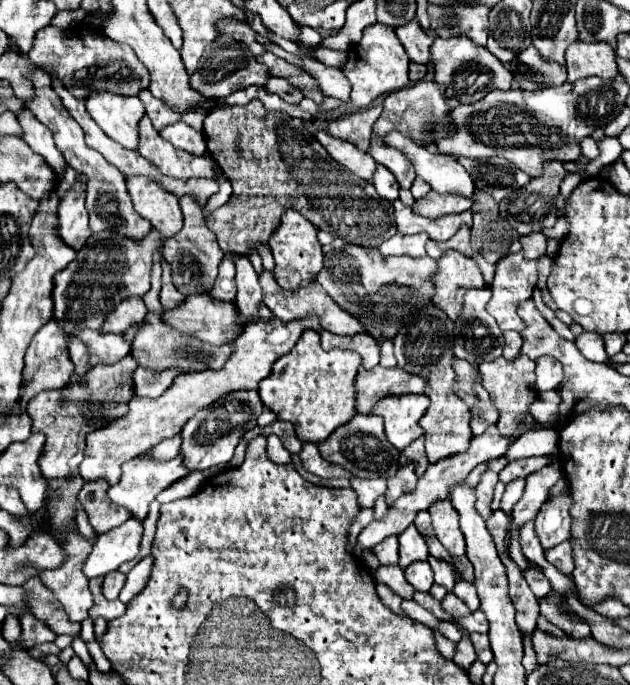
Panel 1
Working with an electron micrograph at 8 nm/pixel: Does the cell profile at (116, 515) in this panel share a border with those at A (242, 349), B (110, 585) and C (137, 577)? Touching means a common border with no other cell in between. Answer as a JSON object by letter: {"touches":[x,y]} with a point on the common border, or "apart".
{"A":{"touches":[100,478]},"B":"apart","C":"apart"}

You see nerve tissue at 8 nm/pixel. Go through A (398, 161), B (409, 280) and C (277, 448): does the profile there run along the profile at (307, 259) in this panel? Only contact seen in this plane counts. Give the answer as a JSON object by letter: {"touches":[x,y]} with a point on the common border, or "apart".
{"A":"apart","B":{"touches":[321,267]},"C":"apart"}

